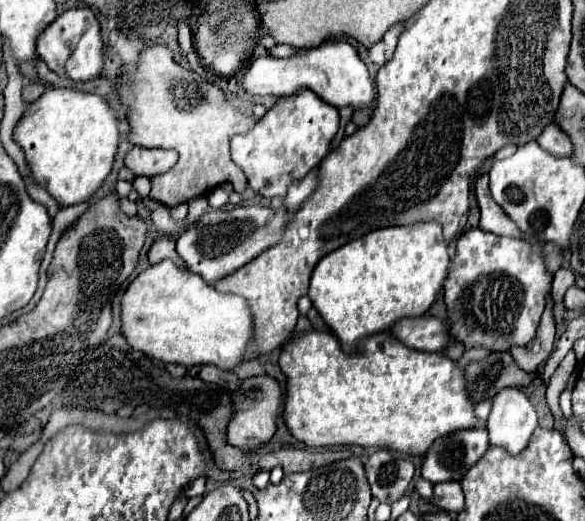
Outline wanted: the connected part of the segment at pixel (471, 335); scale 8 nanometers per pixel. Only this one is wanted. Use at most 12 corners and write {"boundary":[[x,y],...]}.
{"boundary":[[464,231],[444,281],[452,339],[530,343],[540,243]]}

